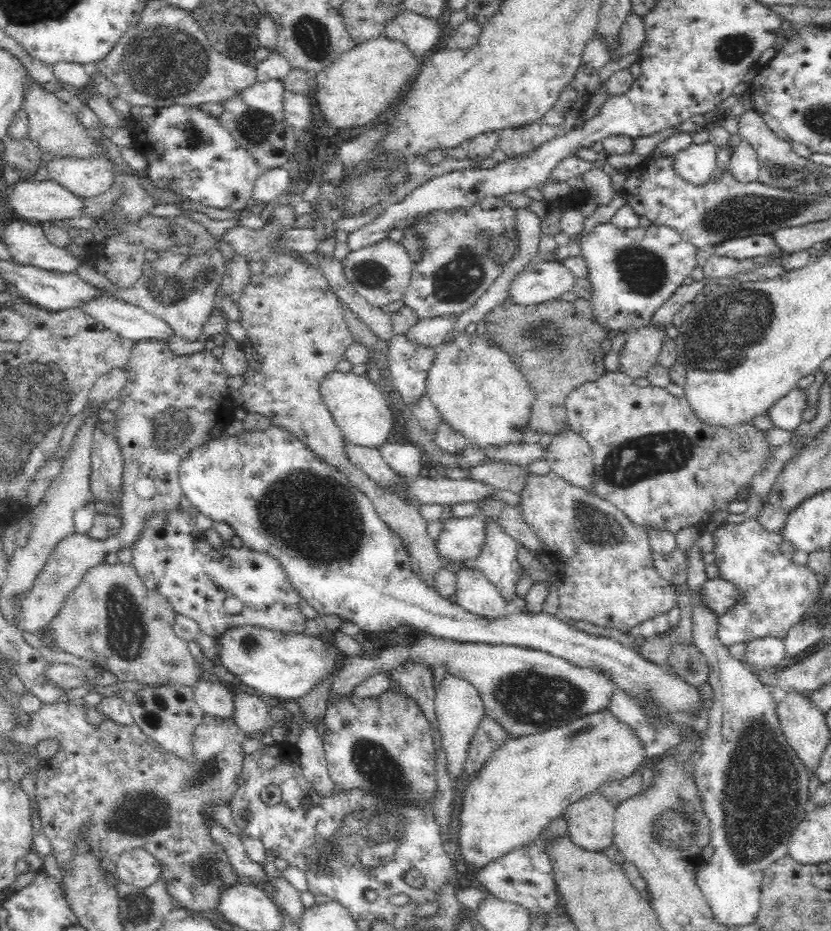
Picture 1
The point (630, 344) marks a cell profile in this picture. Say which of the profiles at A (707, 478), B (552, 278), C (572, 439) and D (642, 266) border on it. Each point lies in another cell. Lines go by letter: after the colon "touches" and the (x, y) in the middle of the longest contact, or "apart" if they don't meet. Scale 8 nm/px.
A: touches (626, 375)
B: apart
C: apart
D: touches (638, 329)

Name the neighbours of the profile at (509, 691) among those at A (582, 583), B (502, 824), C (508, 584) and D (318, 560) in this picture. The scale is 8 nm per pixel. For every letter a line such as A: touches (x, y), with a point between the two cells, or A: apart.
A: apart
B: touches (556, 726)
C: apart
D: touches (541, 651)

